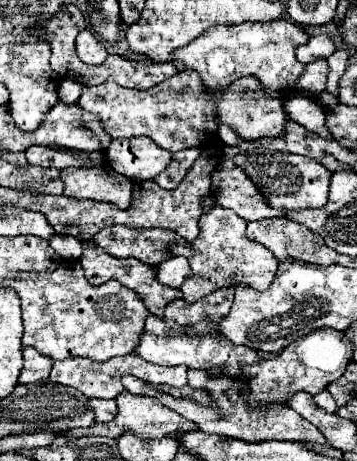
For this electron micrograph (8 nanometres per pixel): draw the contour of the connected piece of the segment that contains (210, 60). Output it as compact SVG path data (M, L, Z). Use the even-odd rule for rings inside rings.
M266 21L266 23L246 23L246 25L218 25L202 33L198 39L194 39L190 45L178 49L174 53L174 65L178 69L194 69L202 77L204 85L212 91L224 91L234 81L242 77L256 77L262 81L262 89L270 99L286 99L292 89L296 87L296 79L302 73L304 65L294 57L294 49L298 45L306 45L308 35L302 27L286 21Z

